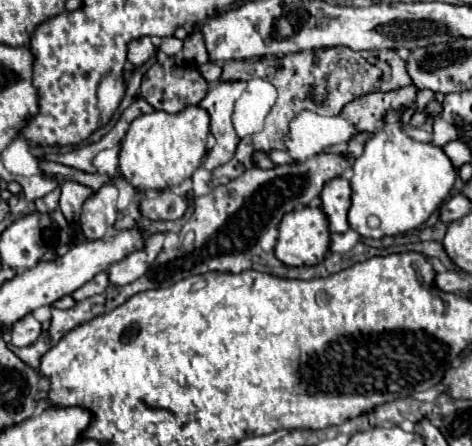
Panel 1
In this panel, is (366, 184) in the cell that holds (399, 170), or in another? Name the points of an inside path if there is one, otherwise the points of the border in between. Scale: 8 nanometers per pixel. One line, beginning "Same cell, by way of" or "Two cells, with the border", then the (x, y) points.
Same cell, by way of (381, 175)

